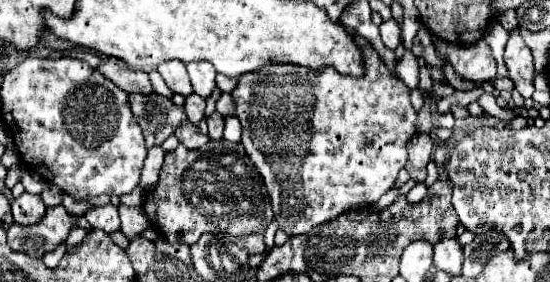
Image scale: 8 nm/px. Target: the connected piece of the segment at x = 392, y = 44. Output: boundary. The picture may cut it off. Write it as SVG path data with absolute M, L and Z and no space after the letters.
M392 18L382 22L379 26L379 31L384 45L394 51L400 43L401 36L401 28L398 22Z

